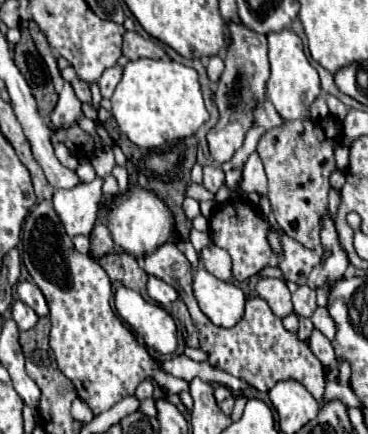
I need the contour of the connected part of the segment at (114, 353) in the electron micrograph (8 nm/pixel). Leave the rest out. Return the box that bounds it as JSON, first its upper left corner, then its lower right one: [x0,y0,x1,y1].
[23,200,189,416]

